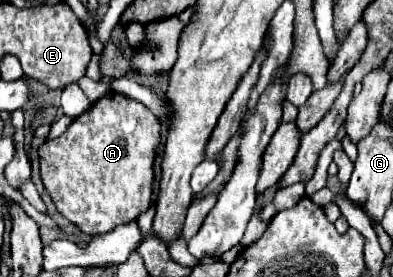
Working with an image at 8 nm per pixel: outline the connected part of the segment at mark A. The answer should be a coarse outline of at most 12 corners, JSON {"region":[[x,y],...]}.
{"region":[[108,92],[40,148],[44,188],[98,236],[150,208],[160,122]]}

